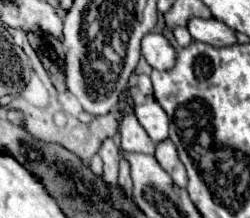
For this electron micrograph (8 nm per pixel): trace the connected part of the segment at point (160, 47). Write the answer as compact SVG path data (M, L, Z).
M150 32L142 38L142 56L156 70L168 70L174 66L176 50L164 34Z

